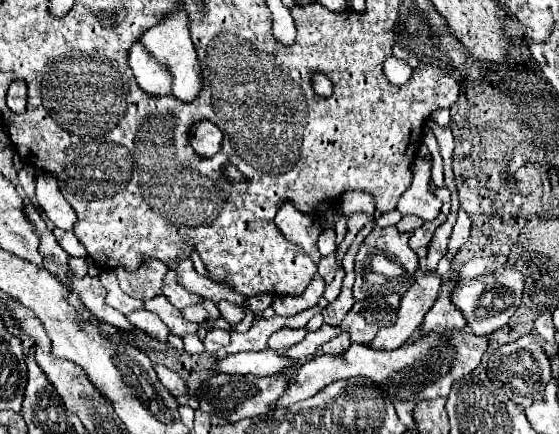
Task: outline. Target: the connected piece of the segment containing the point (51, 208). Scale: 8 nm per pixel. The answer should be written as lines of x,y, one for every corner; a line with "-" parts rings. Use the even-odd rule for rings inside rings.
37,171
37,201
43,207
45,215
55,223
59,229
73,229
77,217
73,207
61,195
55,177
45,171

